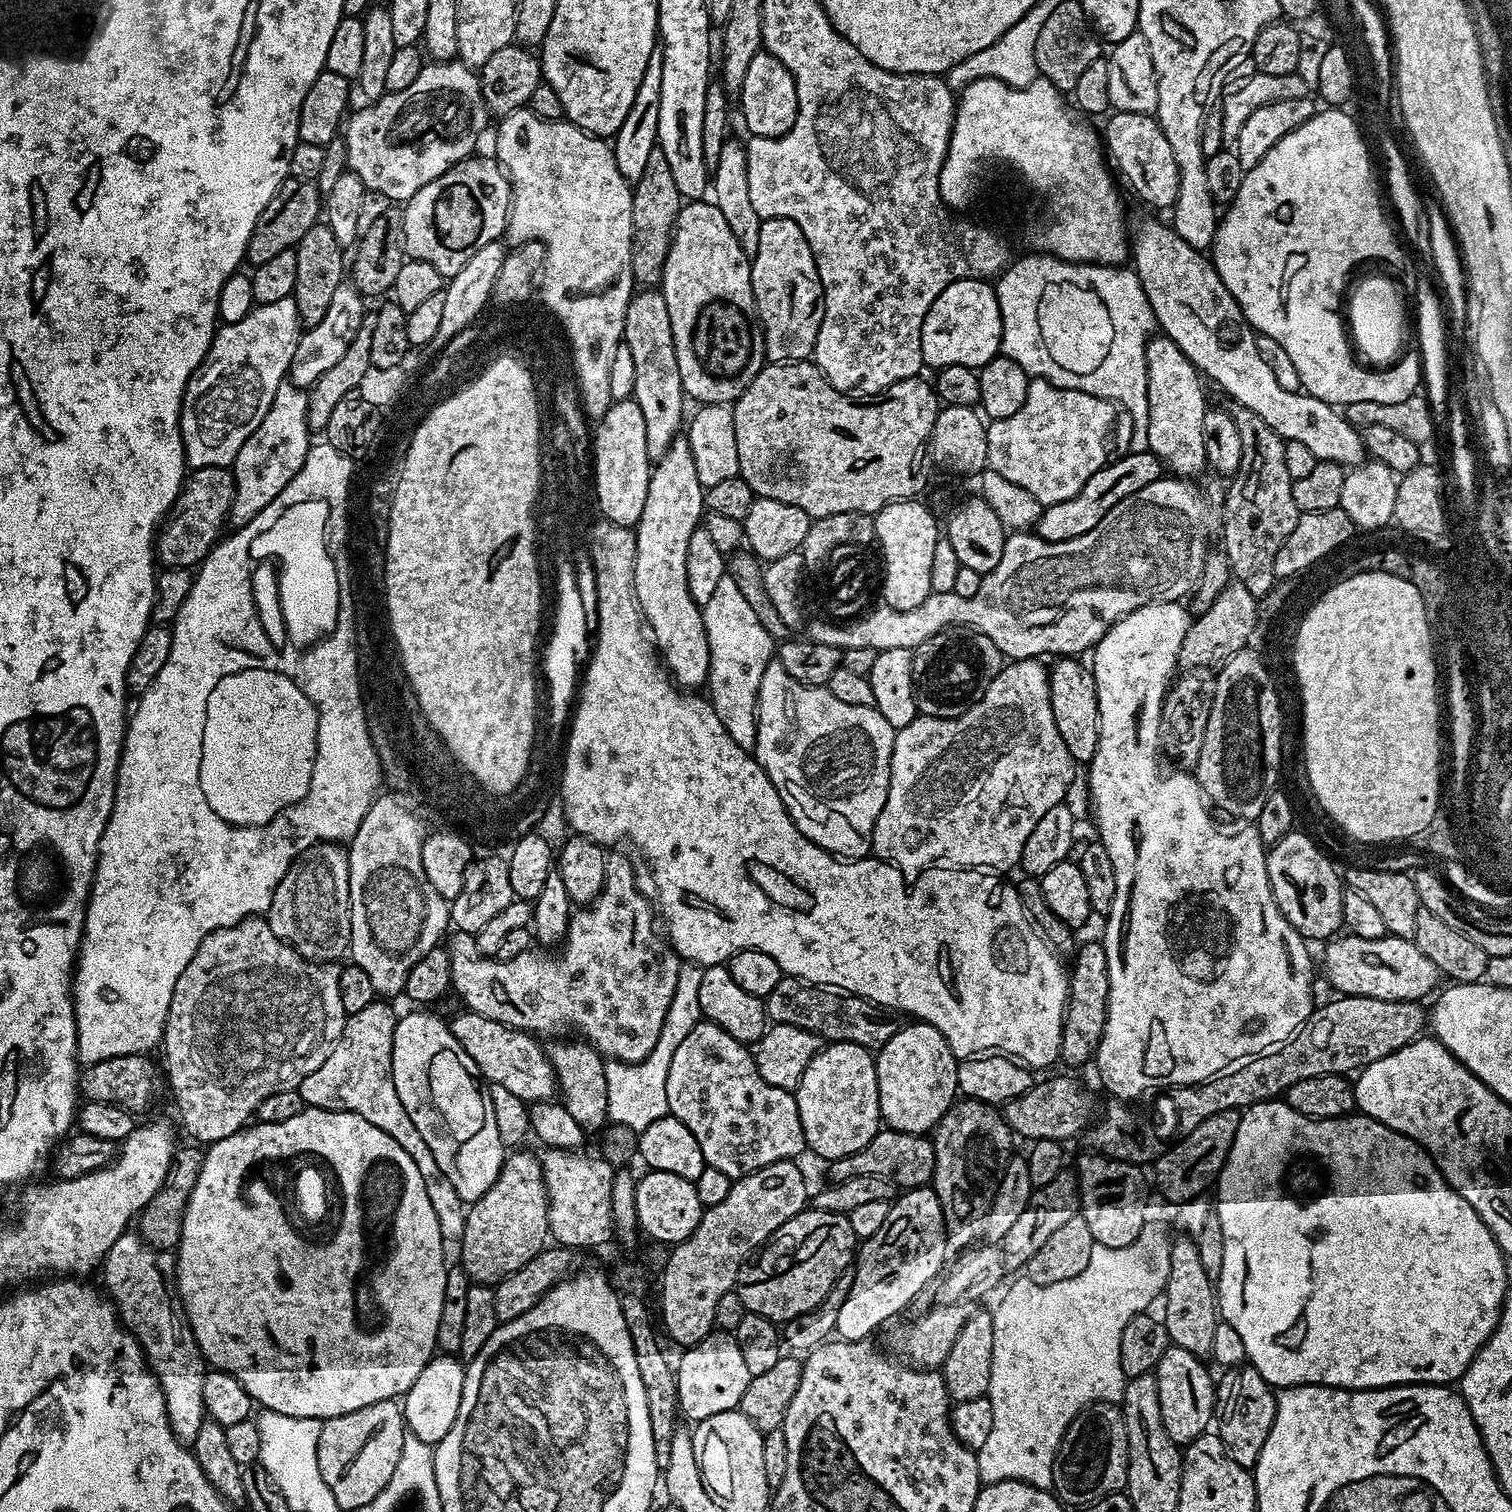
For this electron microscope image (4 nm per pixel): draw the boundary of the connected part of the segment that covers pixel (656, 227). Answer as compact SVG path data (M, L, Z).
M657 146L654 150L650 150L646 170L642 178L635 181L632 190L630 266L632 267L632 279L637 285L659 285L666 266L666 254L670 254L672 231L676 228L676 219L681 207L682 197L678 186L674 186L674 177L670 175L666 154L662 154L662 150Z

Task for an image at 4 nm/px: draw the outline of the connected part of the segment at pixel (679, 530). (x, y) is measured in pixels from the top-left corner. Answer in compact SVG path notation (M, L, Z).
M678 434L666 454L652 464L646 506L642 506L642 518L634 529L634 590L640 610L671 679L684 690L699 689L696 687L707 681L710 666L704 613L701 605L690 598L690 586L686 586L686 545L690 534L701 527L706 512L705 491L698 482L698 470L694 470L688 437Z

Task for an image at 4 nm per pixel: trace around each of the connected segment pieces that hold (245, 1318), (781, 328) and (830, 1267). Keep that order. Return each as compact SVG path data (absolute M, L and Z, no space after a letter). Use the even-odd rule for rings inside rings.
M306 1106L298 1114L294 1114L294 1118L289 1118L287 1122L270 1122L269 1124L252 1122L238 1129L234 1134L230 1134L230 1138L222 1138L218 1142L207 1145L204 1161L202 1162L202 1174L198 1174L198 1182L194 1182L194 1194L190 1194L190 1202L186 1206L184 1217L182 1218L180 1242L178 1251L175 1253L176 1290L184 1307L186 1318L194 1330L194 1338L202 1350L205 1361L215 1371L234 1374L234 1378L238 1378L238 1382L242 1382L242 1386L246 1386L246 1394L250 1394L250 1398L261 1409L269 1412L277 1412L278 1414L290 1414L290 1418L314 1418L323 1422L335 1416L350 1414L350 1410L362 1410L362 1406L370 1406L374 1402L396 1400L397 1398L403 1397L404 1393L410 1390L410 1386L414 1386L414 1378L418 1378L418 1374L422 1374L422 1370L428 1365L428 1361L432 1359L434 1353L437 1351L436 1335L438 1334L438 1318L442 1318L442 1294L446 1290L446 1274L448 1273L446 1263L444 1264L444 1248L446 1248L446 1241L444 1241L442 1234L438 1230L438 1218L434 1214L434 1206L430 1206L430 1194L426 1194L426 1182L422 1182L422 1174L418 1174L418 1166L414 1166L414 1158L410 1158L410 1154L406 1154L406 1150L402 1150L402 1146L398 1146L398 1142L394 1142L394 1138L390 1138L390 1134L378 1130L378 1126L366 1122L366 1118L362 1118L358 1114L345 1111L331 1112L325 1108L310 1108ZM300 1148L319 1150L324 1158L327 1158L332 1164L337 1164L337 1172L339 1173L338 1182L346 1182L348 1195L342 1200L344 1203L342 1226L339 1227L335 1244L327 1250L321 1248L304 1248L304 1244L300 1244L300 1240L296 1240L296 1236L292 1236L292 1232L288 1232L288 1224L284 1224L284 1216L280 1216L280 1211L276 1209L274 1202L266 1198L262 1194L262 1190L250 1190L247 1194L240 1193L240 1176L244 1176L244 1168L248 1168L248 1164L252 1164L252 1160L260 1160L260 1156L284 1155L285 1150L299 1150Z
M770 216L760 221L758 250L750 257L752 289L760 329L764 331L764 358L769 364L786 364L793 360L808 360L815 353L818 330L824 317L824 291L816 269L816 255L806 242L806 234L790 218Z
M805 1210L787 1220L772 1235L772 1239L755 1253L754 1258L749 1259L748 1263L741 1268L734 1290L738 1298L742 1298L747 1311L764 1316L773 1322L792 1320L798 1314L818 1306L818 1302L826 1298L830 1286L834 1286L834 1282L843 1272L849 1271L857 1244L858 1237L853 1234L845 1213Z

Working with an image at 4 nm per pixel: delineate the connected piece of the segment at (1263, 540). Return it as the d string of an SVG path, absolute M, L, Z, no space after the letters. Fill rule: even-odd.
M1232 404L1230 408L1238 434L1242 437L1242 466L1235 476L1231 477L1228 497L1224 500L1224 545L1222 551L1228 561L1231 575L1250 590L1257 598L1266 595L1275 586L1278 577L1274 574L1274 558L1278 558L1278 550L1282 550L1282 542L1294 530L1300 513L1294 506L1292 479L1286 470L1286 454L1284 441L1254 410L1246 410L1240 404Z

